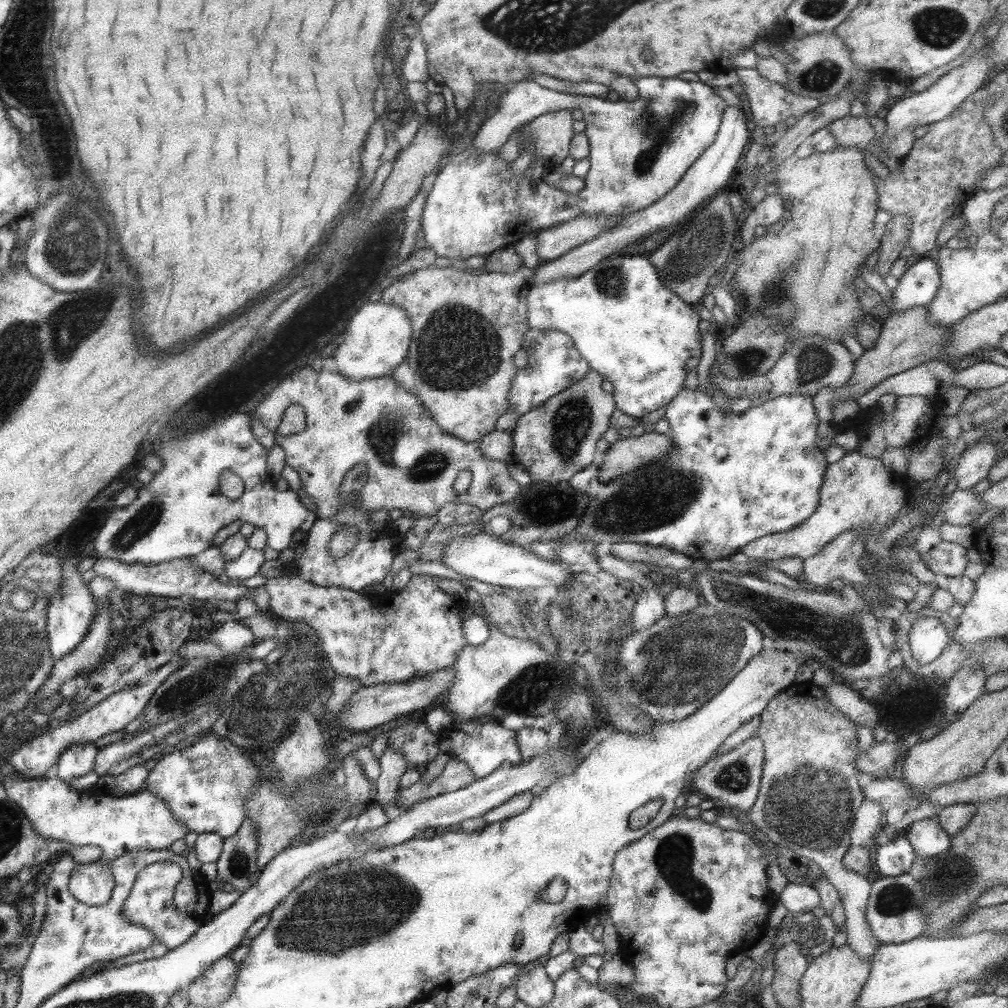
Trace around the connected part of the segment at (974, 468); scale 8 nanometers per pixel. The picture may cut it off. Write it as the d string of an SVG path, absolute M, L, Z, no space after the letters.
M979 438L969 447L965 447L959 454L957 466L952 469L956 488L969 490L971 486L986 478L997 451L988 438Z

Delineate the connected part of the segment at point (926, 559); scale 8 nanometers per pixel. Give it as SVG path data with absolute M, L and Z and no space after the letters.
M941 540L920 557L934 575L957 577L968 563L965 552L963 546Z

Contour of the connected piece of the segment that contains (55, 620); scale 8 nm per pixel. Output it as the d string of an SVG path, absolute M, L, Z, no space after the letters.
M61 560L60 569L62 572L62 584L53 596L49 598L46 608L46 625L45 632L47 638L47 647L52 661L57 661L66 653L71 652L78 642L83 640L84 632L88 624L92 621L95 600L89 590L86 589L85 583L81 581L80 574L76 571L77 564L81 560Z

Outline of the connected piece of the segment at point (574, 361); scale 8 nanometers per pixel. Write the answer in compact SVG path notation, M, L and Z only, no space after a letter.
M527 328L522 338L521 349L527 354L527 364L512 378L508 392L508 410L521 416L529 409L541 406L550 396L565 390L581 380L589 370L588 364L575 350L572 340L556 330L531 330Z

